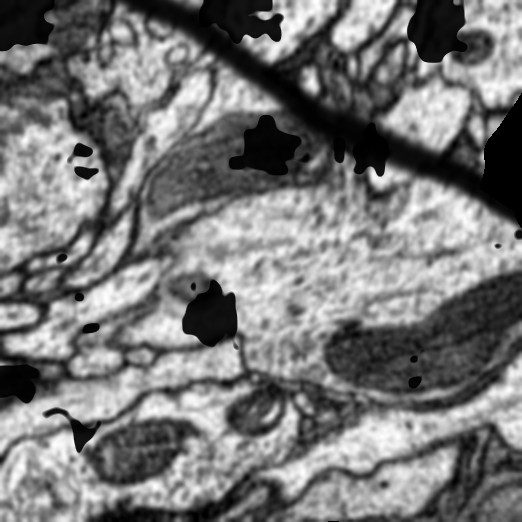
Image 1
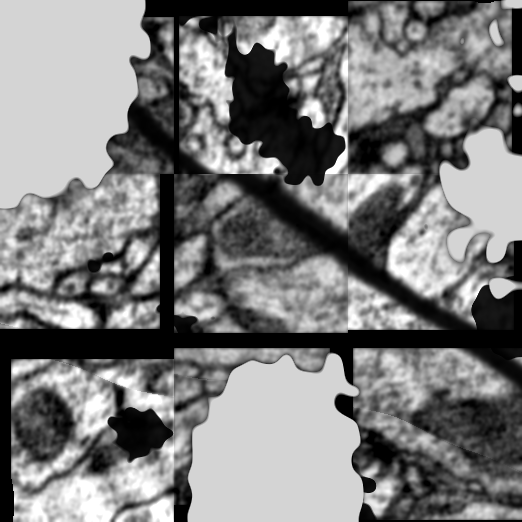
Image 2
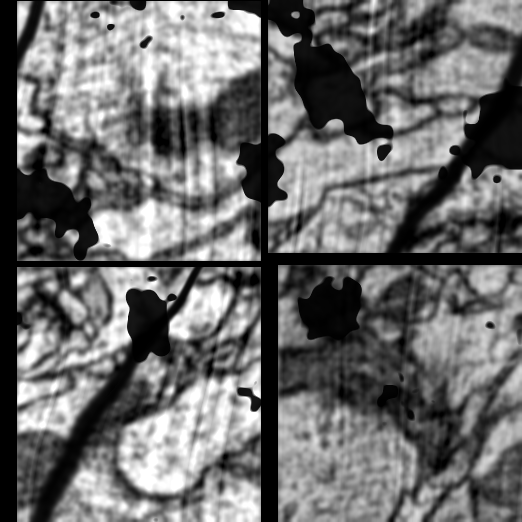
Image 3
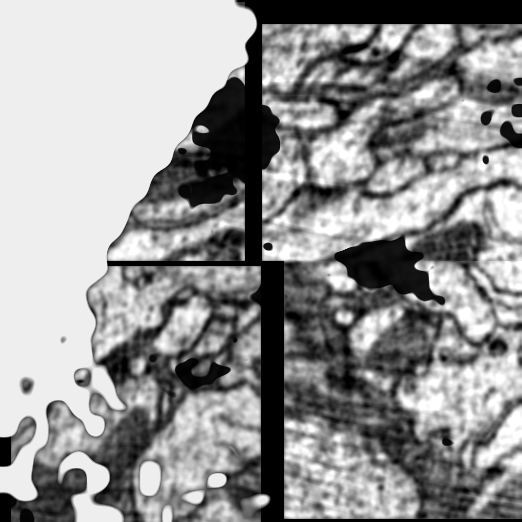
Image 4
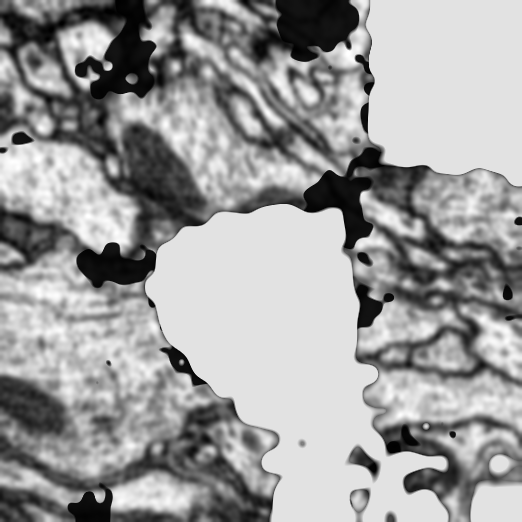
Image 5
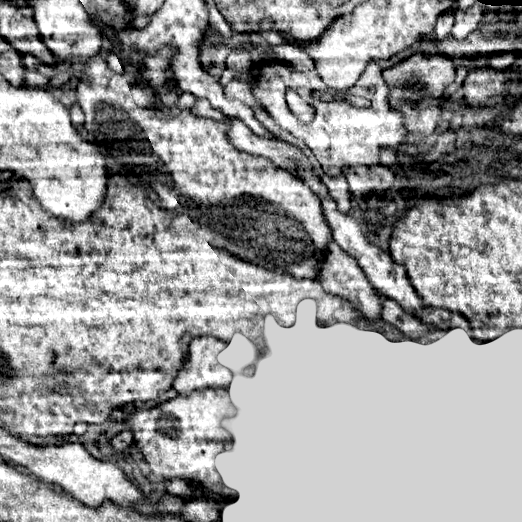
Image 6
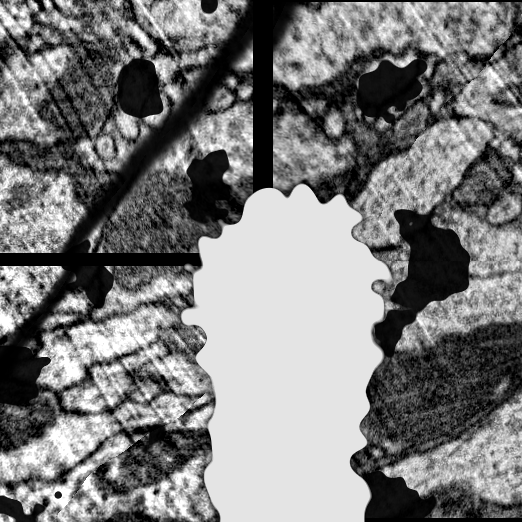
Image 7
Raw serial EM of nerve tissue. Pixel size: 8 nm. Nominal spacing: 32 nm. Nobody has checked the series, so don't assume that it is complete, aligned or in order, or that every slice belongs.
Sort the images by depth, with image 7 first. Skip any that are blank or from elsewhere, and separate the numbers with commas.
7, 1, 2, 4, 3, 6, 5

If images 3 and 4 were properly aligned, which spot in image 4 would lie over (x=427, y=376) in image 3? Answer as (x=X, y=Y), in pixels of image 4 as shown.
(x=423, y=424)

